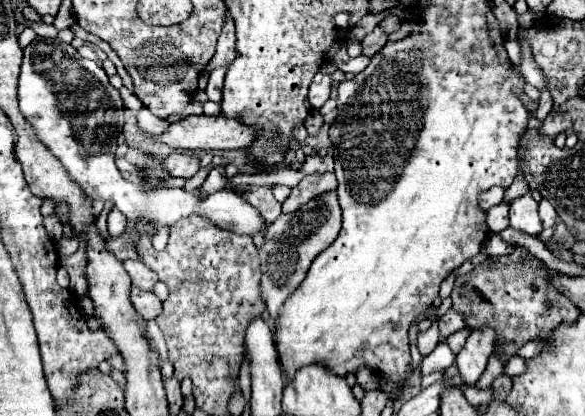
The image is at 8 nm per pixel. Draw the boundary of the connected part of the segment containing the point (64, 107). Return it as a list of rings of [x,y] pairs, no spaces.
[[[35,37],[27,47],[21,63],[21,73],[19,73],[19,87],[17,87],[17,97],[19,97],[19,111],[23,113],[25,121],[33,127],[37,139],[63,163],[67,169],[69,177],[81,187],[83,195],[89,201],[111,201],[127,219],[129,223],[141,223],[145,227],[163,227],[163,225],[173,225],[179,219],[185,219],[189,215],[203,215],[211,223],[217,223],[217,227],[233,233],[247,233],[253,237],[253,243],[261,245],[263,243],[263,219],[255,207],[251,207],[247,201],[237,197],[231,189],[221,189],[217,193],[211,193],[205,199],[195,197],[193,193],[185,193],[183,189],[149,189],[143,183],[133,183],[121,177],[121,171],[115,165],[115,149],[117,149],[117,137],[123,129],[123,101],[119,97],[119,91],[111,87],[108,76],[116,74],[114,64],[106,59],[102,67],[95,61],[83,59],[71,45],[61,43],[59,39],[43,39]]]

